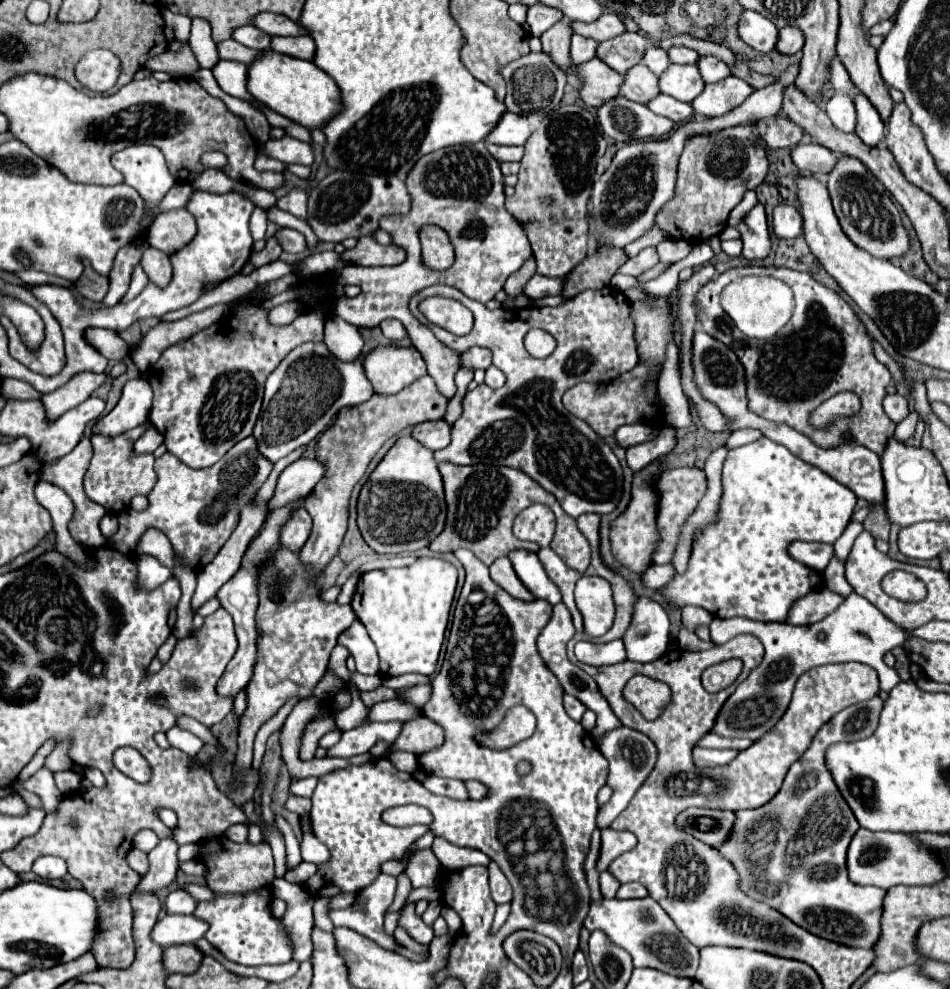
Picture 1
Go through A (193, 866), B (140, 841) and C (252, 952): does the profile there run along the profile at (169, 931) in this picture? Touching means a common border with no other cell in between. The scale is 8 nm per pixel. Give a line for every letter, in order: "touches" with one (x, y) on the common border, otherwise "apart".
A: apart
B: apart
C: touches (203, 922)

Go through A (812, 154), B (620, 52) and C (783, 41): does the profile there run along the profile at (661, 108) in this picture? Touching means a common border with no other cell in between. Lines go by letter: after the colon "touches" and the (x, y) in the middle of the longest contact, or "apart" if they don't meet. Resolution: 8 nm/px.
A: apart
B: apart
C: apart

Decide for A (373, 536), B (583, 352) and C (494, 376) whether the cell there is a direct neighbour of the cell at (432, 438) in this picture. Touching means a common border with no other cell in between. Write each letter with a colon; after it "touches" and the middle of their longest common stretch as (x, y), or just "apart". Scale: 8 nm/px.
A: touches (420, 442)
B: touches (449, 441)
C: apart

